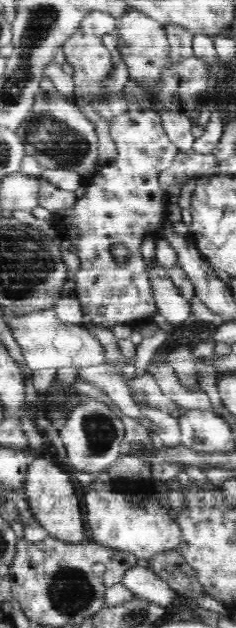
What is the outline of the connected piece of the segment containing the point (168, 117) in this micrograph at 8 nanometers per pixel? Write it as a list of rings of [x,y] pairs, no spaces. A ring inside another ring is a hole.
[[[155,108],[155,112],[161,117],[167,136],[180,152],[192,154],[192,146],[195,137],[191,133],[195,120],[182,116],[171,109]]]

